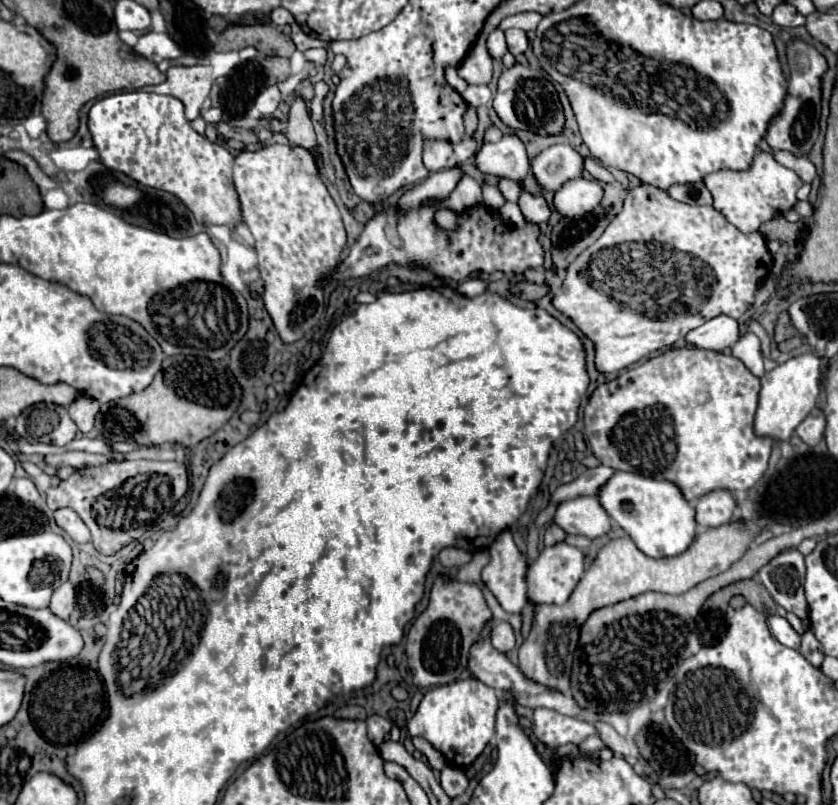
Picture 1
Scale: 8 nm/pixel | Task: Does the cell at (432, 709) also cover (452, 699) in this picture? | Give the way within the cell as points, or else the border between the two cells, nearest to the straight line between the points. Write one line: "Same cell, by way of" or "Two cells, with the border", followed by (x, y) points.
Same cell, by way of (440, 705)

